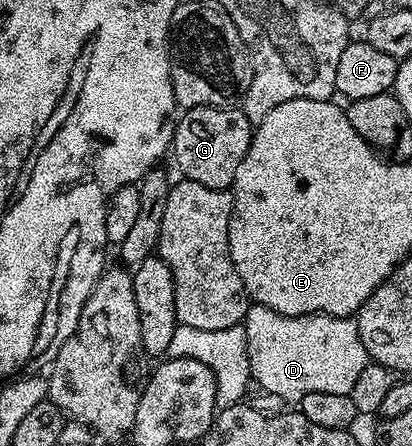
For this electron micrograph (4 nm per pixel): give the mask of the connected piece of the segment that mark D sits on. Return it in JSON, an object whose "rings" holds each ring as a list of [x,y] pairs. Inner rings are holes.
{"rings":[[[253,302],[250,303],[247,314],[243,321],[245,333],[247,334],[247,358],[249,359],[249,375],[265,392],[270,392],[273,396],[278,396],[281,400],[293,400],[299,402],[307,394],[316,394],[320,390],[323,394],[350,394],[355,386],[355,378],[359,378],[359,374],[363,374],[363,370],[370,364],[370,358],[367,350],[363,346],[363,342],[359,338],[359,330],[357,329],[356,319],[348,316],[326,316],[324,314],[314,314],[311,316],[284,316],[275,310],[271,310],[267,306]]]}

